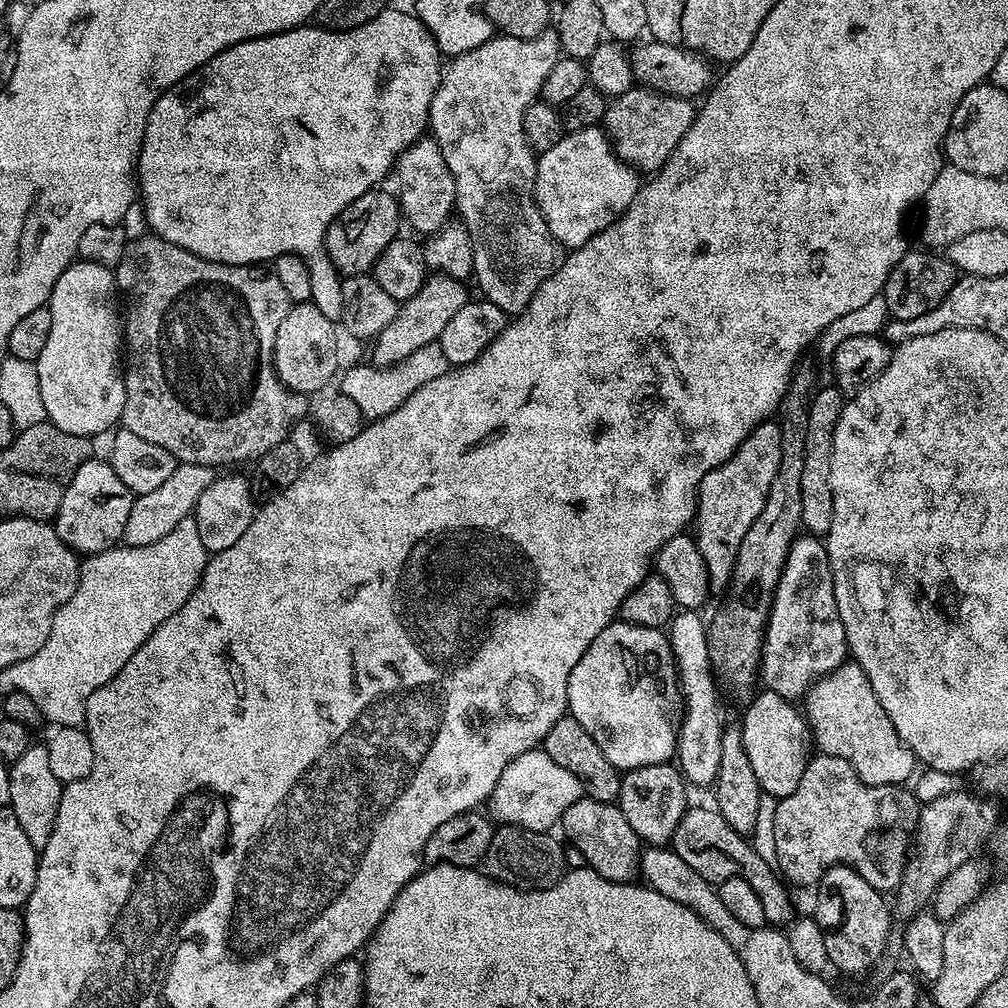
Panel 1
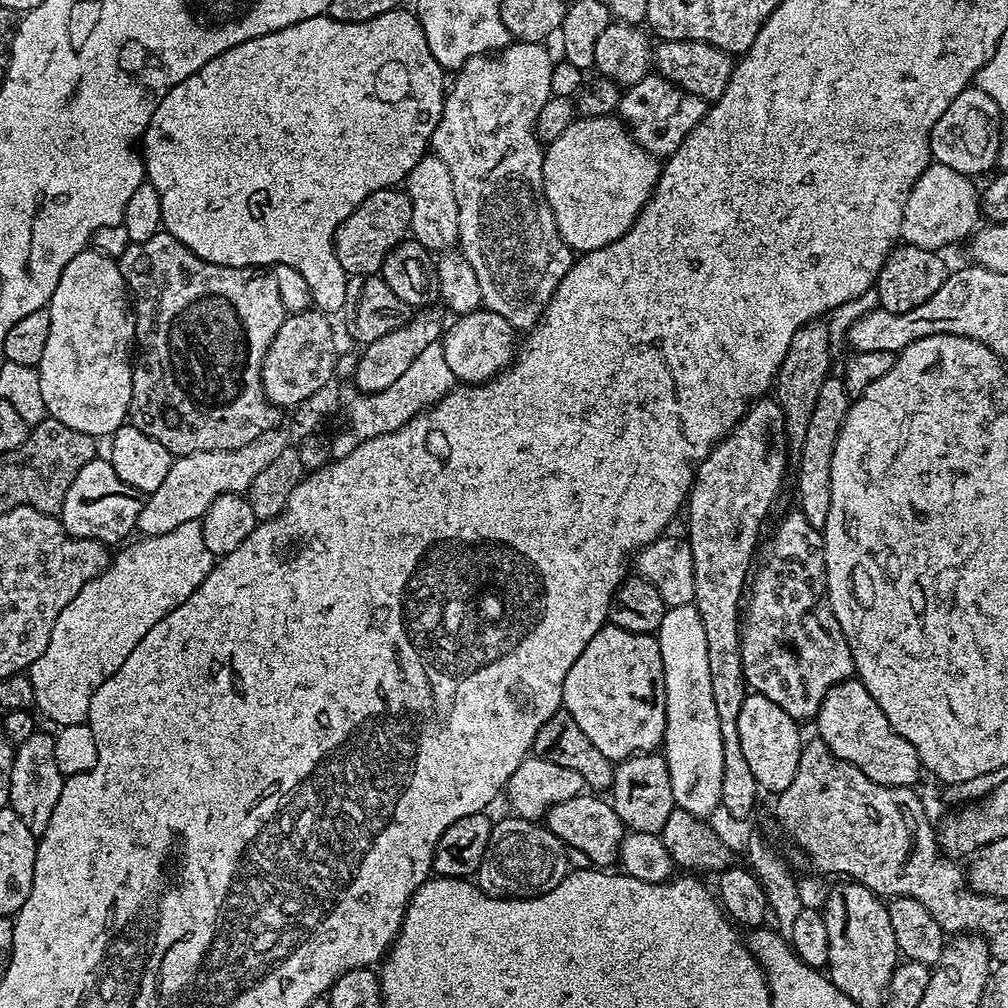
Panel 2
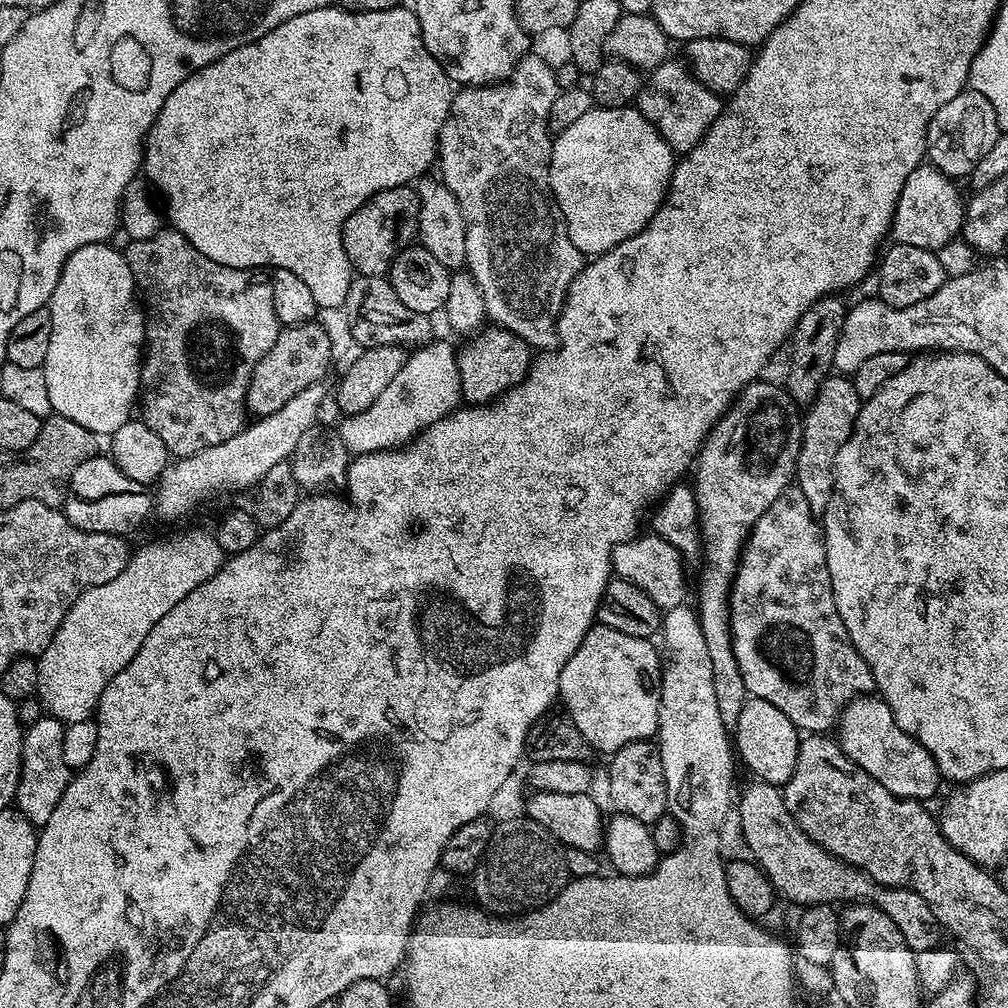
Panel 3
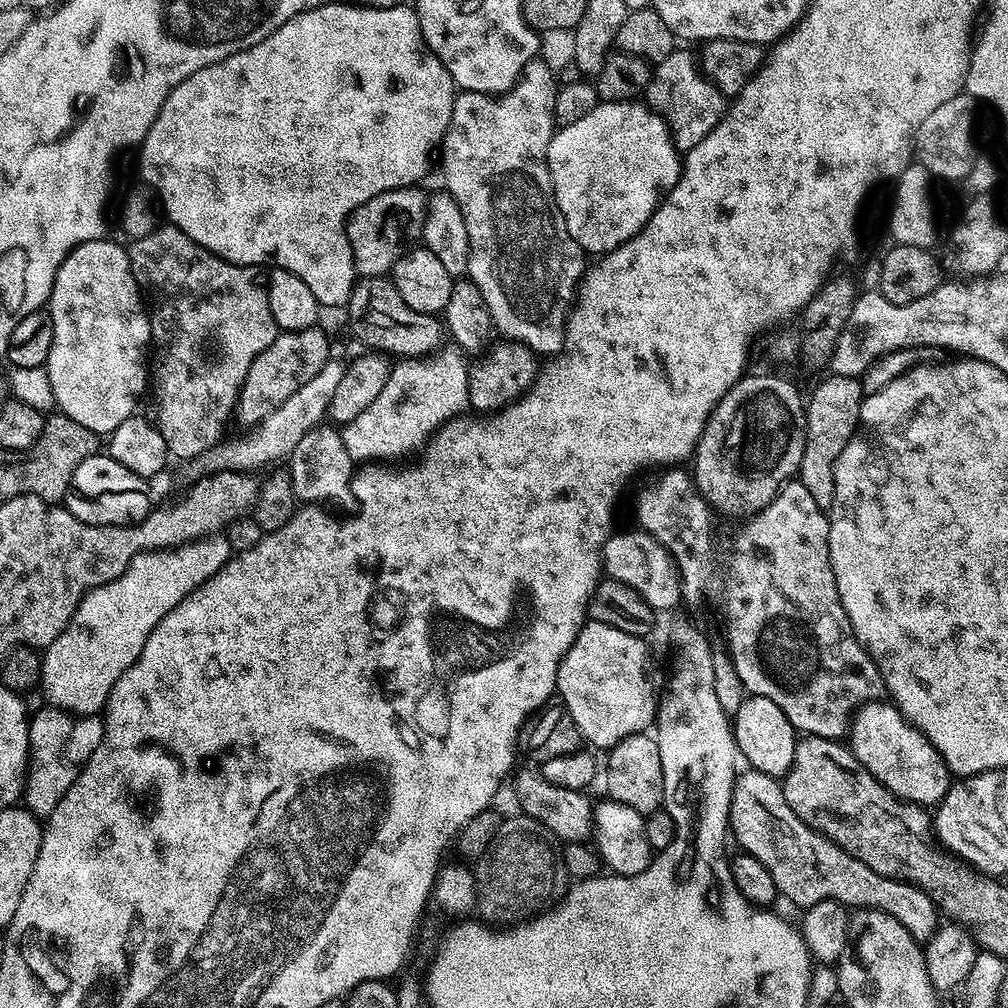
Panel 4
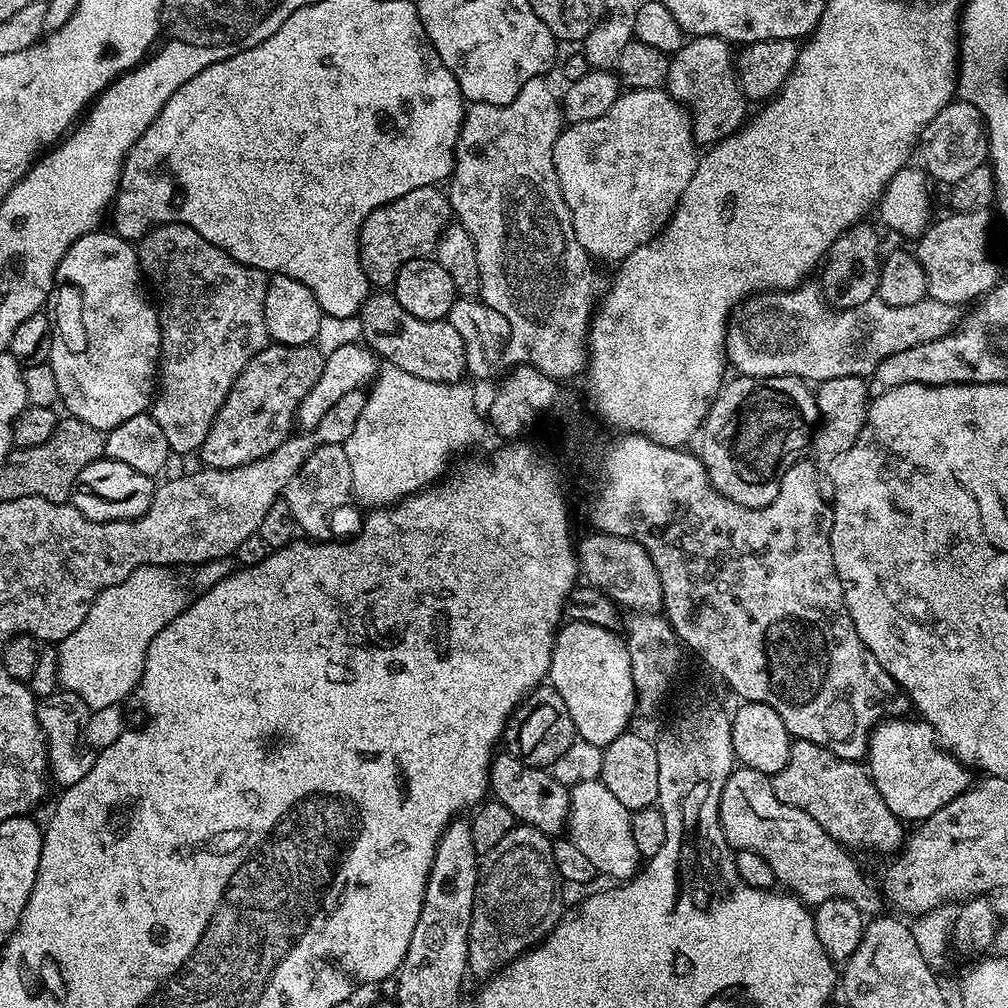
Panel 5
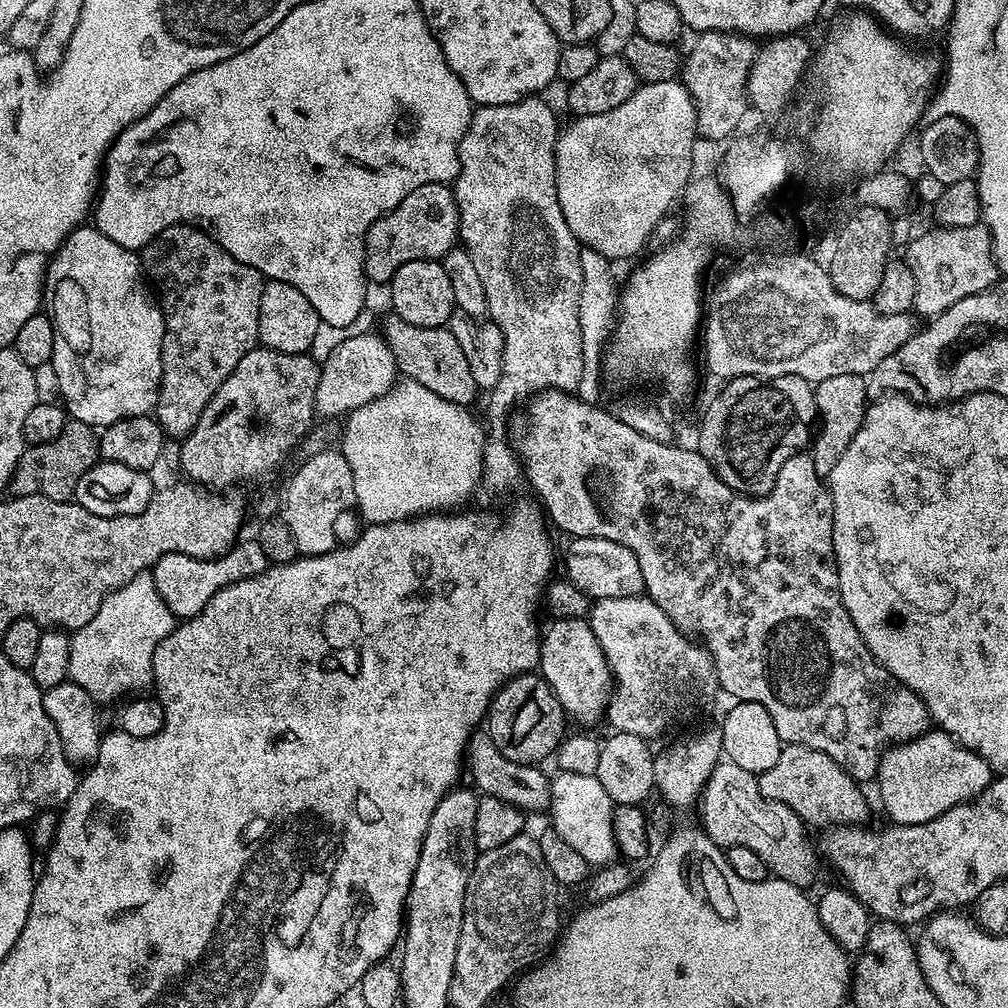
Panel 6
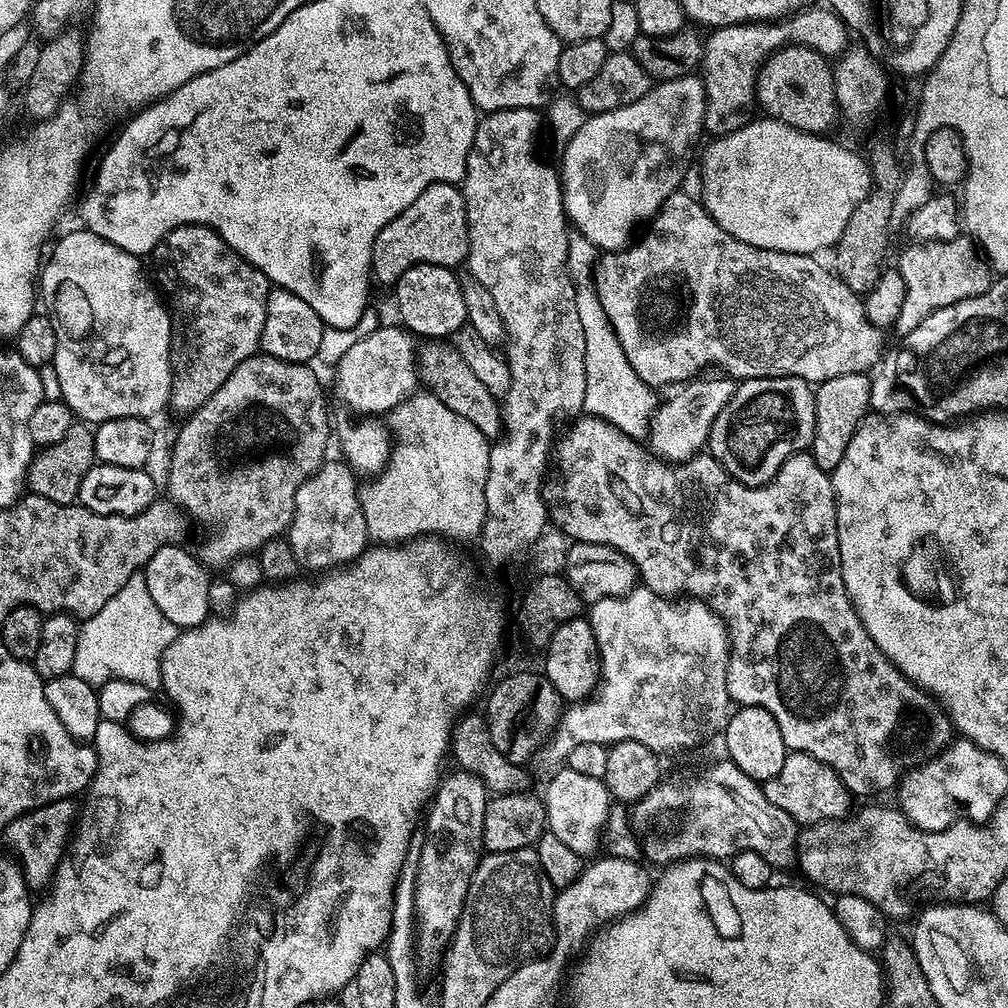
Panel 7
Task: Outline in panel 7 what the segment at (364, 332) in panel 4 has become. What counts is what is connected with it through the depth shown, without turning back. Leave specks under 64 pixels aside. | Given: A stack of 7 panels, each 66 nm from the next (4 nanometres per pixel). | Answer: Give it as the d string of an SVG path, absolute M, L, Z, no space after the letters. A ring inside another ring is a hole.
M428 342L428 344L419 349L418 352L418 376L429 393L438 397L442 402L442 406L450 406L450 410L454 410L454 414L462 414L462 418L466 418L466 422L474 422L474 426L478 426L478 430L482 430L482 434L489 442L495 442L500 439L504 426L504 413L502 404L497 397L490 394L490 390L486 390L486 386L482 386L482 381L474 374L474 370L470 370L470 366L466 366L466 358L462 358L462 354L448 342Z

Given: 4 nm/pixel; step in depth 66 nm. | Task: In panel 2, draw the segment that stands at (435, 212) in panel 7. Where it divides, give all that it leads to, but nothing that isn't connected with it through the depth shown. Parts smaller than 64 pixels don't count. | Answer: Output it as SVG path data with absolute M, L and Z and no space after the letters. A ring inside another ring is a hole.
M399 187L383 188L370 194L338 226L336 253L342 270L349 277L363 278L379 273L382 262L394 246L409 239L411 230L411 202L406 191Z

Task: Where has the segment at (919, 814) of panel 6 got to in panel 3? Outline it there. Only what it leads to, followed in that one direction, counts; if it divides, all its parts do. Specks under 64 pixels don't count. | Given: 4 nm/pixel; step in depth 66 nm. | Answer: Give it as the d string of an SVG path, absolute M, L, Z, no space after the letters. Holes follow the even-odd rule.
M861 694L855 696L849 704L845 704L840 711L838 721L838 743L842 751L852 759L858 766L862 766L862 770L866 770L866 774L870 774L870 778L874 778L878 782L882 782L882 786L886 786L886 790L890 790L890 794L900 796L904 800L927 801L927 796L932 796L936 792L936 787L942 784L942 777L938 766L934 762L934 758L924 749L913 736L908 734L906 730L902 730L902 726L898 726L898 722L894 718L894 714L890 710L890 706L885 700L880 699L876 694Z

